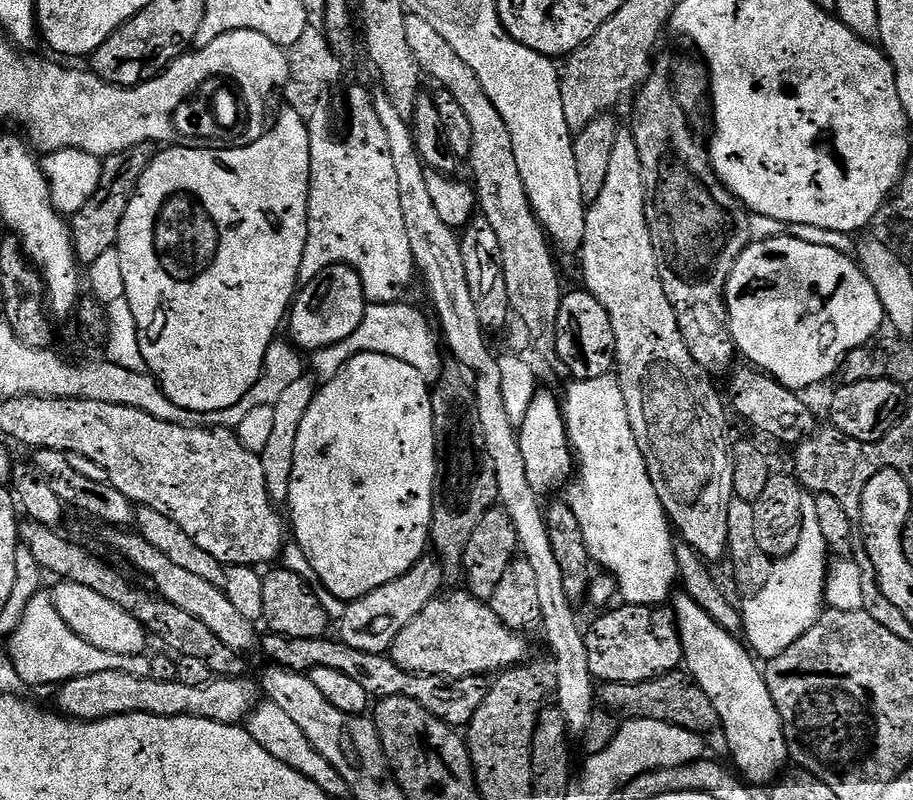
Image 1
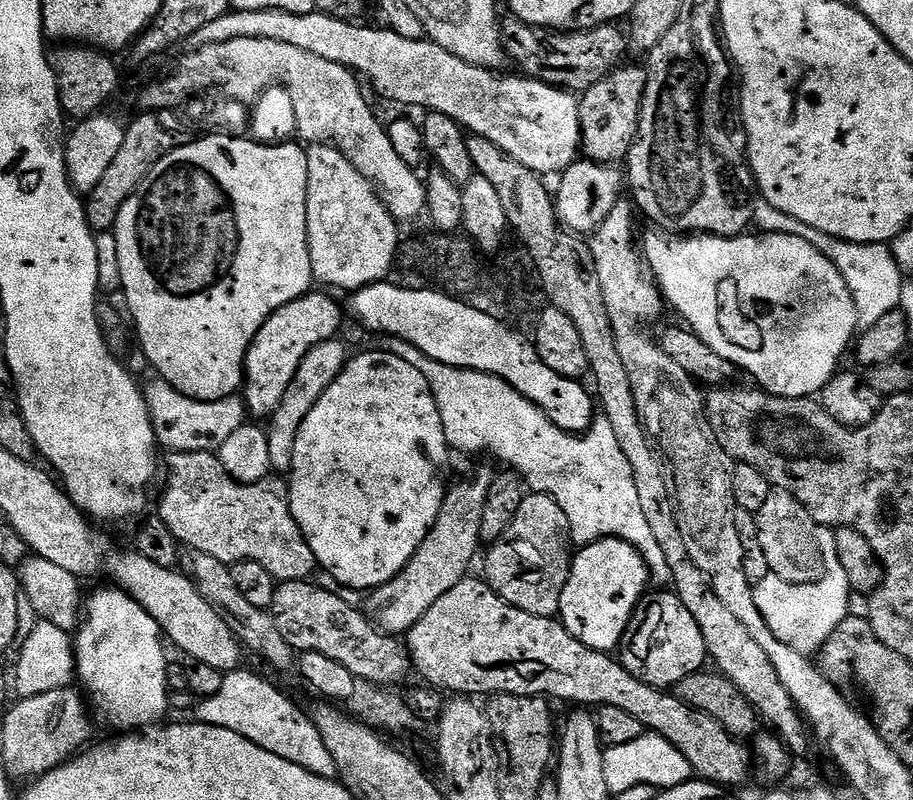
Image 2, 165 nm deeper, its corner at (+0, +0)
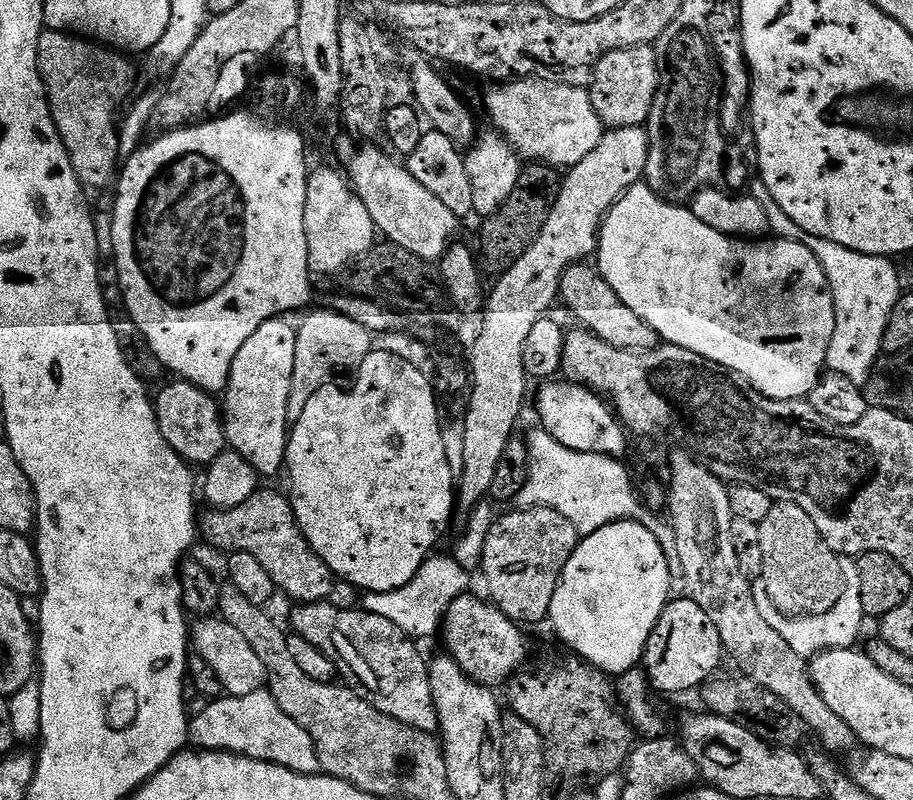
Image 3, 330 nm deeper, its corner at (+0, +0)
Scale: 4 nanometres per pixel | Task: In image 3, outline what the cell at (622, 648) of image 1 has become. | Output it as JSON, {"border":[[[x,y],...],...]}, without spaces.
{"border":[[[691,598],[685,600],[669,599],[662,610],[658,622],[648,639],[644,651],[642,667],[648,674],[657,693],[688,692],[691,688],[699,689],[717,675],[716,667],[720,659],[725,659],[724,643],[718,634],[718,626],[710,622],[710,614],[698,606]]]}

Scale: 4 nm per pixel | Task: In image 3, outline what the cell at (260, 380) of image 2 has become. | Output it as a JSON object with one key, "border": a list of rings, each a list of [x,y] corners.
{"border":[[[284,318],[267,320],[246,338],[238,358],[234,358],[228,375],[228,386],[222,393],[222,408],[226,413],[224,420],[224,439],[227,447],[237,452],[250,466],[254,466],[257,476],[267,478],[285,471],[288,459],[288,438],[290,421],[288,403],[290,402],[290,378],[294,378],[294,346],[296,345],[296,328],[288,325]]]}

